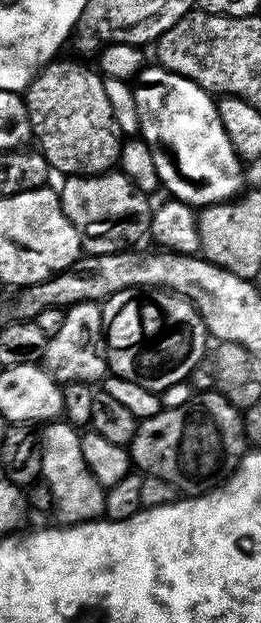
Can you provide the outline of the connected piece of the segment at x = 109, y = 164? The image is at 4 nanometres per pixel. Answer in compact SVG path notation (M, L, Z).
M59 59L48 65L47 68L36 77L34 83L31 84L30 89L26 90L25 100L31 111L34 132L37 134L37 137L40 137L40 139L43 140L44 150L42 149L42 152L45 154L48 166L50 166L52 170L60 169L63 173L107 173L114 167L114 165L116 167L120 164L123 156L125 137L122 137L122 135L119 134L119 124L121 124L120 118L116 116L113 103L110 102L109 95L106 93L106 83L104 78L100 76L94 68L92 68L93 70L86 69L85 66L78 65L75 61L63 60L64 59Z

